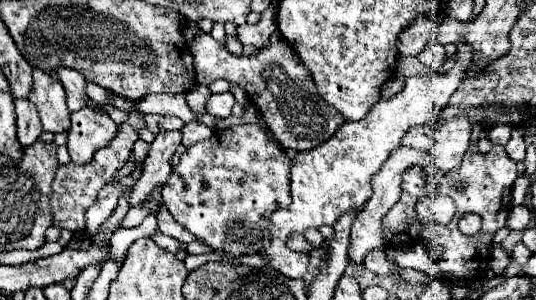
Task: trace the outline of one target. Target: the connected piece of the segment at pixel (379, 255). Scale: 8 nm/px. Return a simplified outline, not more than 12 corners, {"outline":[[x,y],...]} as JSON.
{"outline":[[385,247],[373,249],[365,265],[375,275],[389,275],[399,265],[387,259]]}

